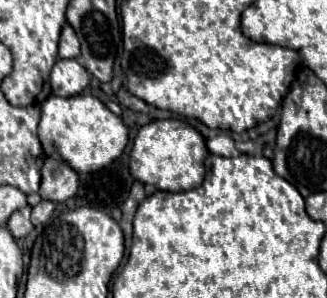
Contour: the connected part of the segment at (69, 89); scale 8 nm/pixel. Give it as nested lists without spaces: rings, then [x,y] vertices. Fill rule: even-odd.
[[[58,59],[50,72],[50,85],[54,95],[72,97],[84,91],[90,83],[90,73],[76,59]]]

